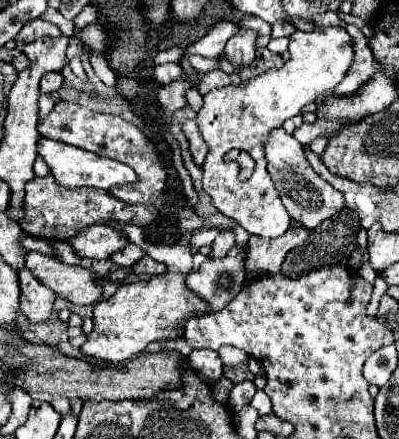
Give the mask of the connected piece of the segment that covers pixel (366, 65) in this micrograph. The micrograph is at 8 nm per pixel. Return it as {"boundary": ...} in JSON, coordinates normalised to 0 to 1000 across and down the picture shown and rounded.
{"boundary":[[[867,57],[867,71],[882,84],[887,139],[882,139],[877,157],[867,162],[862,180],[852,185],[852,194],[842,194],[822,212],[807,212],[792,226],[797,244],[807,244],[807,235],[817,226],[827,226],[827,221],[877,221],[877,216],[892,216],[907,203],[907,194],[917,185],[927,185],[937,175],[937,166],[942,166],[942,144],[937,144],[937,130],[927,121],[927,107],[922,107],[922,84],[892,57]]]}

